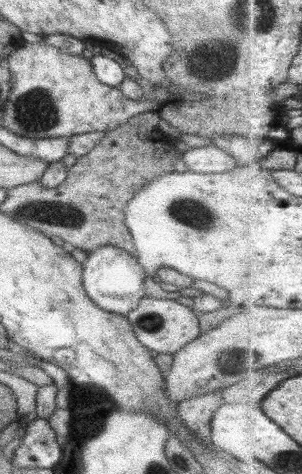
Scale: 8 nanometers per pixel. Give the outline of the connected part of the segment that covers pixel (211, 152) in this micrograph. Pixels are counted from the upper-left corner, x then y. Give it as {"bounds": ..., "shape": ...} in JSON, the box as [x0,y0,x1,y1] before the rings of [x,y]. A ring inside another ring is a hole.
{"bounds":[182,145,237,174],"shape":[[[212,145],[190,148],[184,152],[182,162],[187,171],[202,174],[226,173],[237,166],[229,154]]]}

